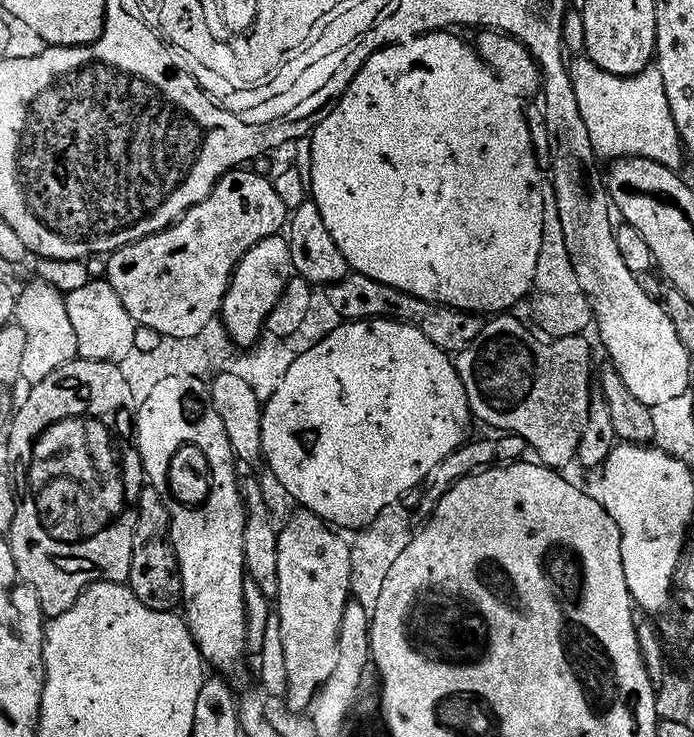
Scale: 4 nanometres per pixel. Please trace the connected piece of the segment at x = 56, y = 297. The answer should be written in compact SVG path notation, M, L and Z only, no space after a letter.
M36 278L33 281L21 287L15 308L15 323L22 326L26 333L25 357L22 358L20 377L30 386L41 384L54 370L78 356L76 333L68 316L65 295L44 280Z

